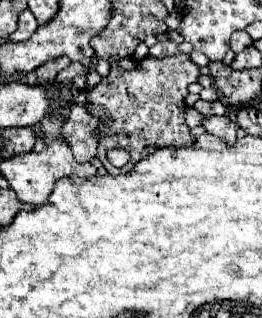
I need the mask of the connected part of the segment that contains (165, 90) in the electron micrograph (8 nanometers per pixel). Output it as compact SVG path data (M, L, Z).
M178 52L168 58L148 56L128 72L120 70L118 62L112 64L110 76L102 78L102 82L88 94L88 110L108 122L108 130L106 128L100 130L100 134L108 140L108 144L102 144L100 138L100 152L98 152L98 158L104 164L104 168L106 168L106 152L114 148L130 152L128 168L132 168L136 162L142 160L142 156L150 156L158 148L194 144L196 138L192 136L190 128L184 122L186 116L184 98L188 96L188 86L192 82L198 82L198 76L200 68L184 52Z

